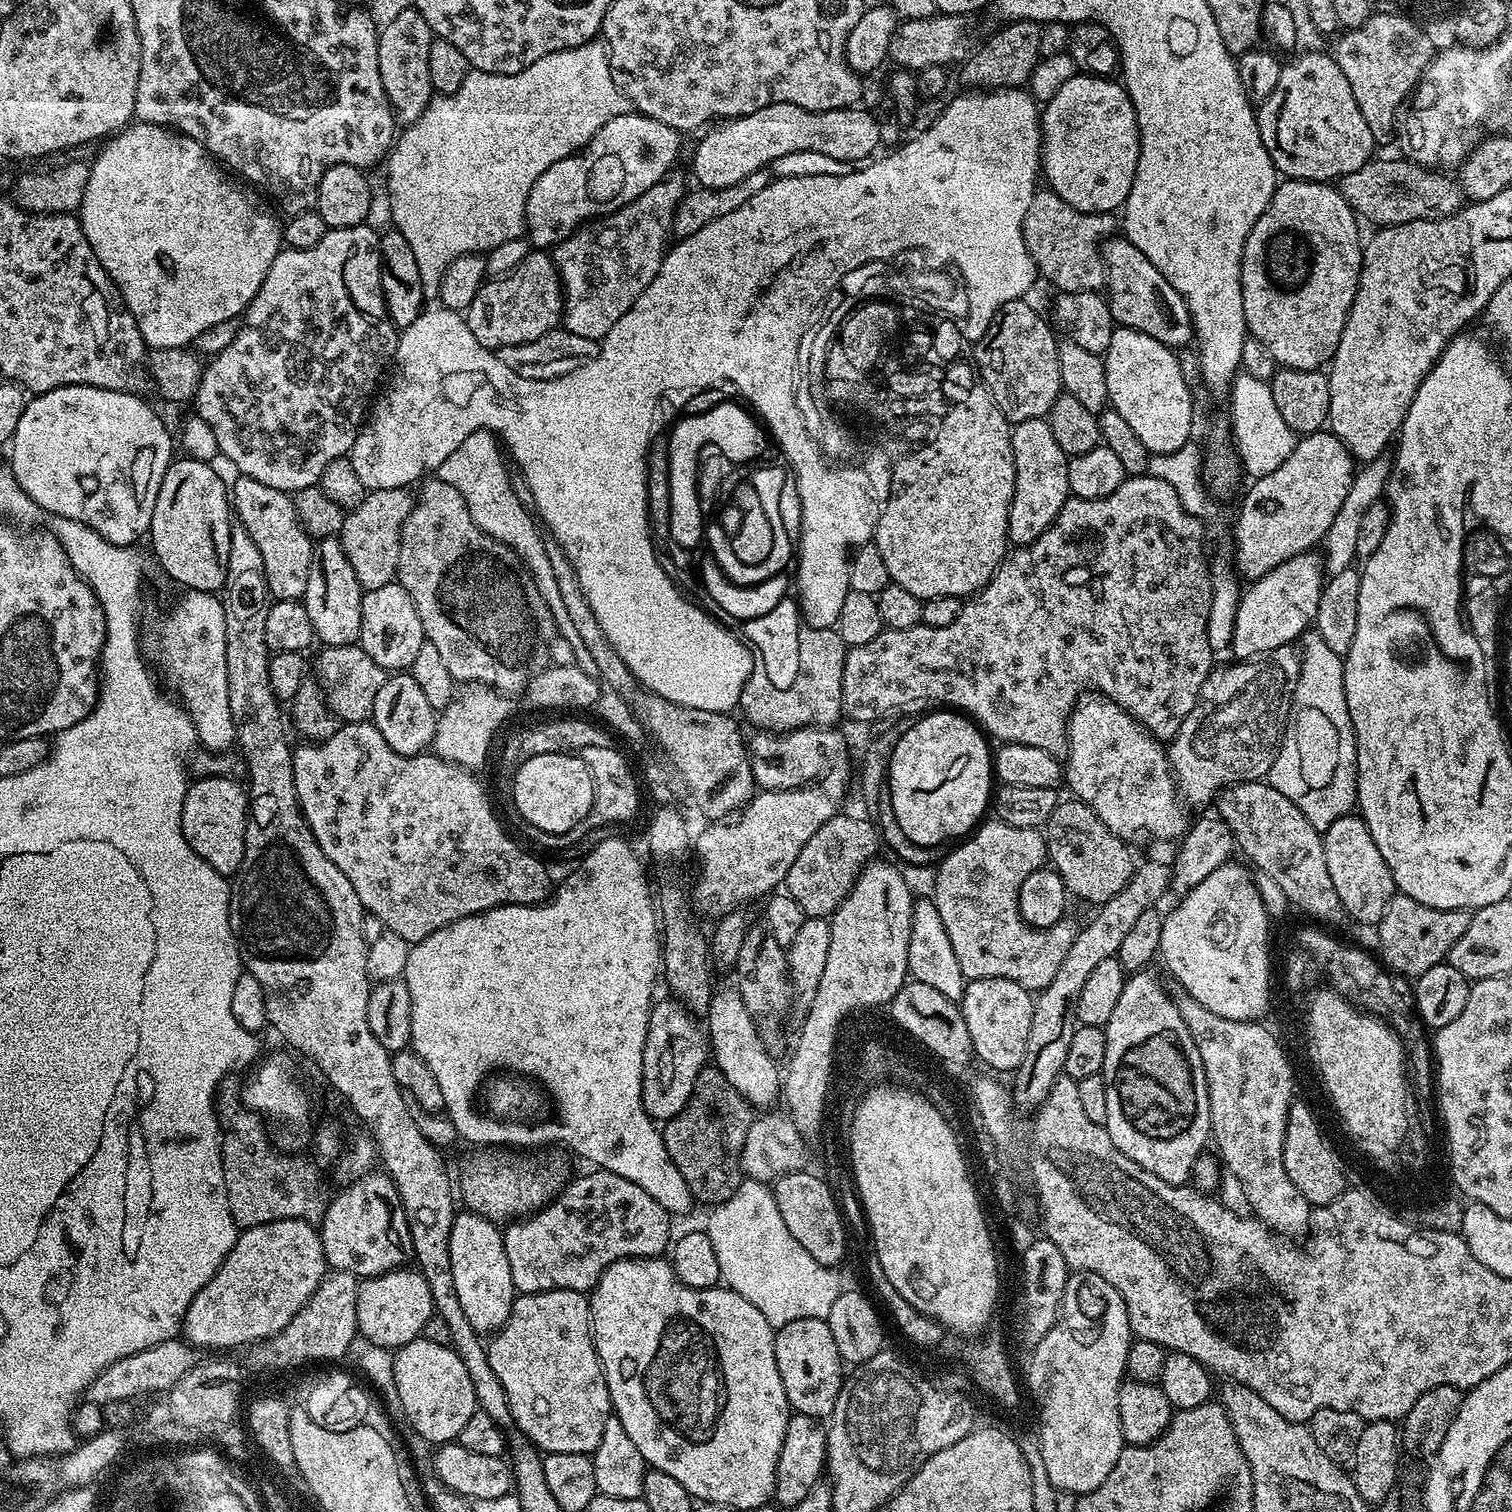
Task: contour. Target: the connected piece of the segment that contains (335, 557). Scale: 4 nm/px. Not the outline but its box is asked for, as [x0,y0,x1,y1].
[302,536,364,648]

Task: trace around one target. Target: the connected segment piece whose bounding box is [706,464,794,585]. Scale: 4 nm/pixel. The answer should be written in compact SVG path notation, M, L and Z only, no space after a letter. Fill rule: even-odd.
M768 464L765 468L760 468L756 473L750 477L750 483L753 490L756 491L758 500L761 503L763 510L766 512L767 521L771 525L771 543L770 554L767 555L762 562L757 562L753 565L742 562L738 558L738 554L732 545L732 537L720 524L709 523L706 528L706 545L708 544L707 551L716 560L718 566L724 571L726 578L733 581L735 584L751 585L766 582L767 579L774 575L778 575L785 571L787 564L794 560L794 540L788 537L788 528L784 525L784 516L779 512L780 499L784 496L784 483L789 483L790 476L783 467L775 468L774 465Z

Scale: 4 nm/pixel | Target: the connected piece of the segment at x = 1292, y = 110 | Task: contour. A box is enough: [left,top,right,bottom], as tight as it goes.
[1256,50,1374,182]

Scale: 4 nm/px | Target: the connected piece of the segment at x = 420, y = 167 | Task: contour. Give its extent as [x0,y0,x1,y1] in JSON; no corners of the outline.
[386,42,630,298]

